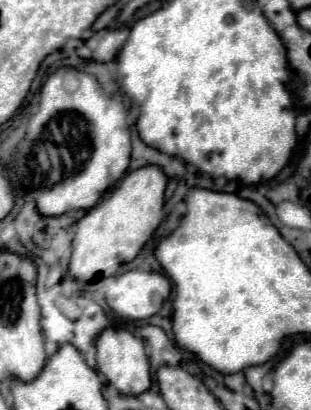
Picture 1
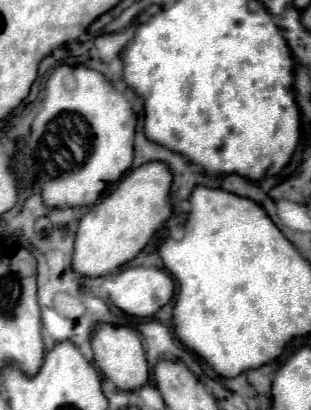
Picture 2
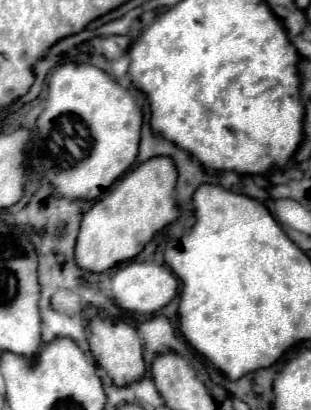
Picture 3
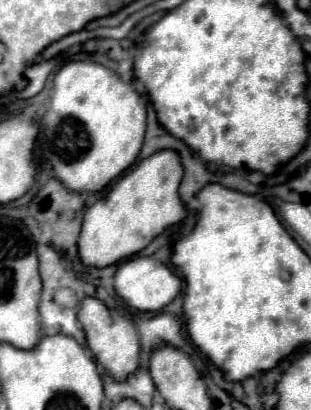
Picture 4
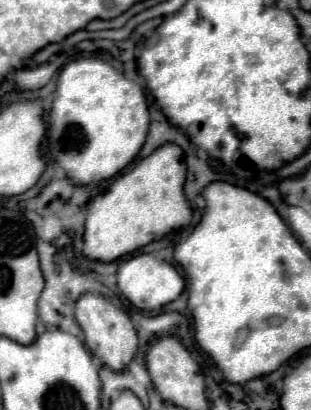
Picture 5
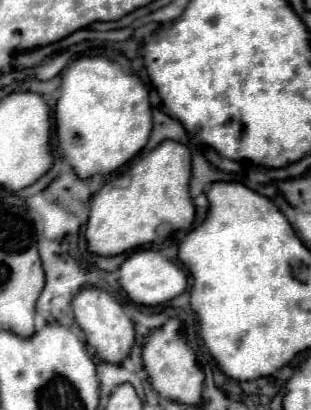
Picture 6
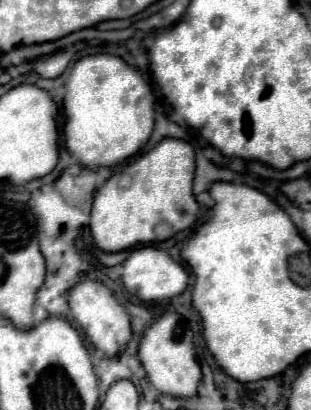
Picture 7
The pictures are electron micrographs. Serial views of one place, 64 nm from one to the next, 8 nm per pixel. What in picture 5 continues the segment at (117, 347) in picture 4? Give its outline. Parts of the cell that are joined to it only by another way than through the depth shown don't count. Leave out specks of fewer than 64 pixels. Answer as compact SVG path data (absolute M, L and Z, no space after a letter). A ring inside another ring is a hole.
M92 292L82 294L76 300L74 308L76 308L76 320L78 320L80 328L84 330L88 350L110 370L124 370L128 366L128 362L134 358L136 348L138 348L136 328L132 324L130 316L124 310L116 308L108 298L100 296L100 294L92 294Z

